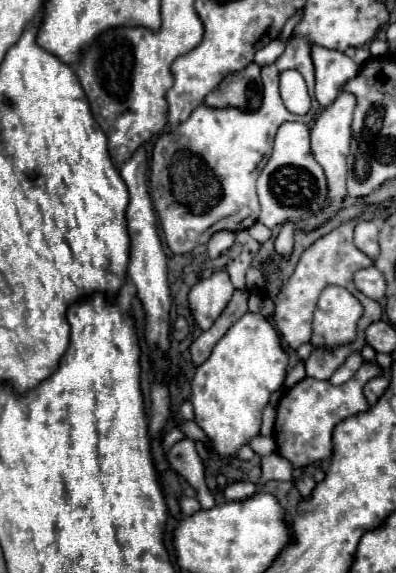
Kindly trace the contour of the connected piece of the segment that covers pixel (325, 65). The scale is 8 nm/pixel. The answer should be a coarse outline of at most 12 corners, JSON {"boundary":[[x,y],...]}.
{"boundary":[[311,45],[315,98],[329,107],[359,65]]}

